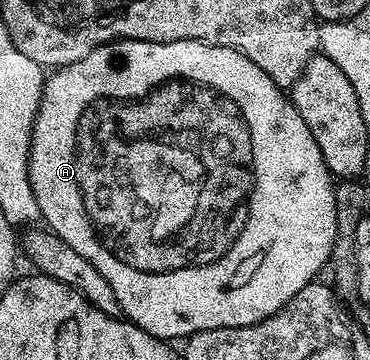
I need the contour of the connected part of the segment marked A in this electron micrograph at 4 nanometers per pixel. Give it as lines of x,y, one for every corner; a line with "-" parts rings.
123,39
109,41
107,45
97,45
88,55
84,55
84,59
71,65
61,66
57,71
51,73
54,74
51,77
49,74
45,78
42,87
40,107
34,120
34,130
30,140
28,175
32,183
32,191
36,195
36,203
42,212
41,220
44,222
45,228
60,239
64,239
64,243
68,243
68,247
72,247
72,251
84,255
84,259
88,259
88,263
92,263
92,267
96,267
96,271
100,271
100,275
104,275
104,279
108,279
122,308
121,316
125,320
148,331
148,335
163,339
174,339
170,337
185,339
191,337
196,331
208,331
220,327
248,327
252,323
260,323
264,319
268,319
273,313
285,307
288,299
292,299
292,295
296,295
305,285
311,284
317,278
320,269
326,262
329,262
336,231
335,178
328,171
328,167
324,163
324,155
320,155
320,147
316,147
316,139
312,139
312,131
308,131
308,123
304,123
304,119
300,119
300,111
296,111
294,102
279,85
272,83
272,79
268,79
268,75
264,75
264,71
260,71
260,67
256,67
256,63
252,63
252,59
248,59
248,55
244,55
232,47
220,47
207,41
193,41
192,39
169,41
168,43

